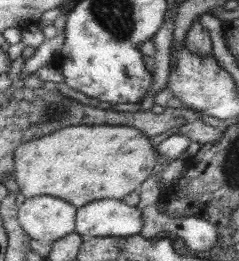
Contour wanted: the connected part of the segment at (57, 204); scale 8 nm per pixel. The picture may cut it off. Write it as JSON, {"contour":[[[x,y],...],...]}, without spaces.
{"contour":[[[33,196],[20,205],[17,218],[31,239],[51,244],[75,231],[77,209],[55,196]]]}

